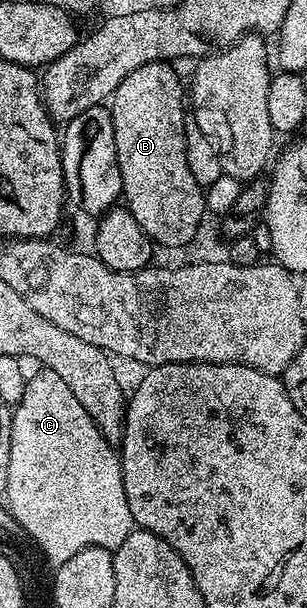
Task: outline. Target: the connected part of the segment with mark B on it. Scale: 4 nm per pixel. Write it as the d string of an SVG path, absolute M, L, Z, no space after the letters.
M153 61L144 67L136 67L136 71L132 71L120 87L116 87L108 108L112 115L112 131L116 135L116 159L120 163L125 208L130 210L132 219L140 223L153 244L180 247L196 235L207 211L203 186L198 185L196 179L192 179L192 171L188 171L184 131L188 109L184 104L184 81L178 78L174 69L177 68L165 61Z

